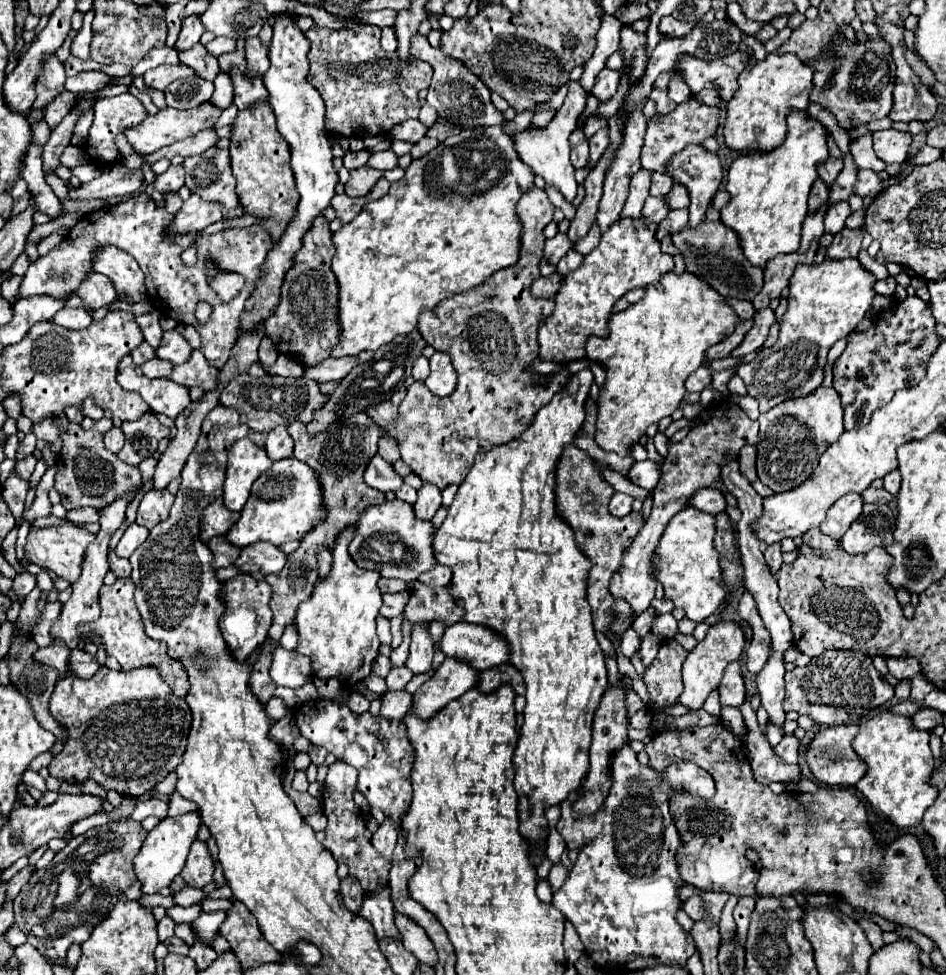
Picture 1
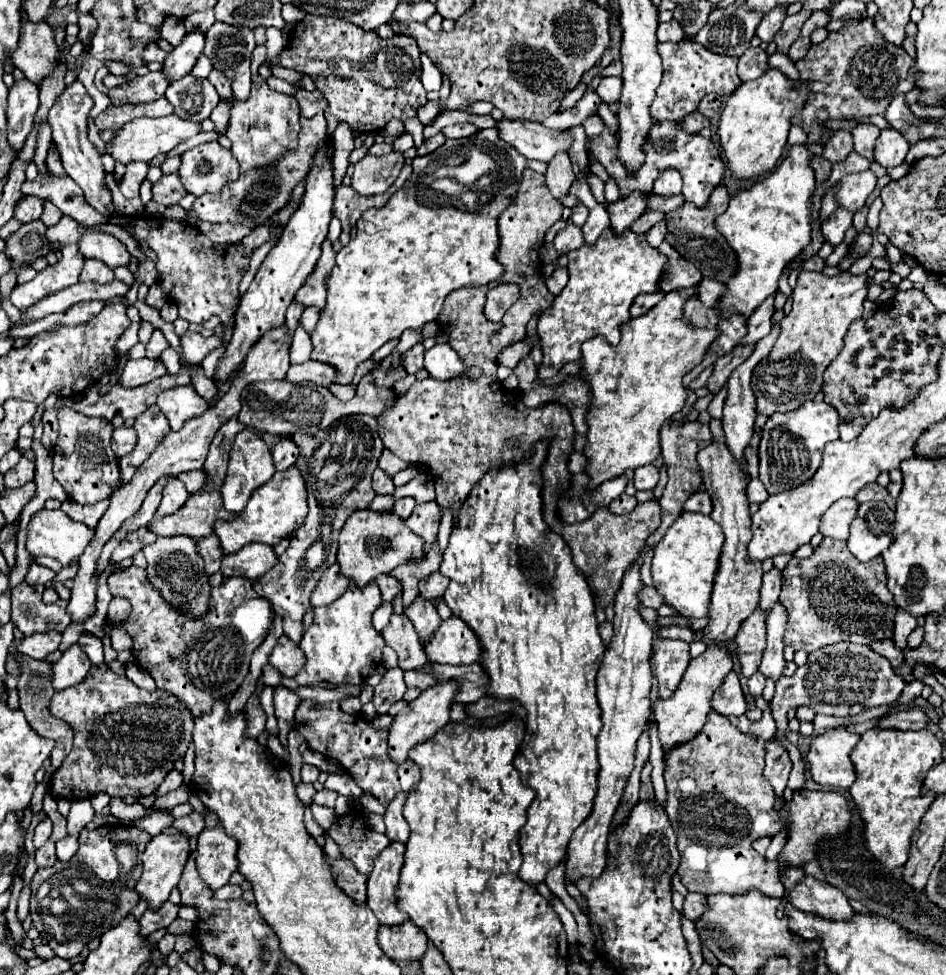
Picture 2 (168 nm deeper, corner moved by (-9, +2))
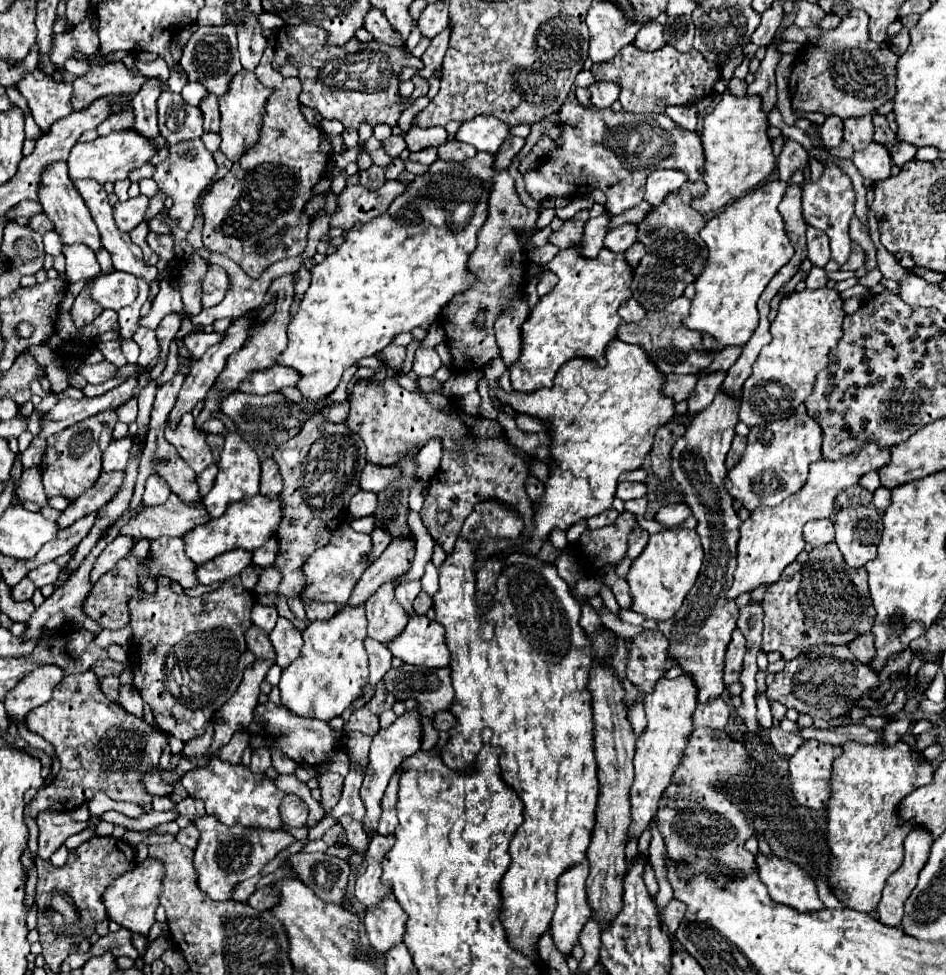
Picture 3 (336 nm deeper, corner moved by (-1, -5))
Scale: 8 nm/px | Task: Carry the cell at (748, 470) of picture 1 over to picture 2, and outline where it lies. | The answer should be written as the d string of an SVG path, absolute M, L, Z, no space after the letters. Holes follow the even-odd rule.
M754 434L750 444L746 446L746 452L744 452L744 460L746 460L746 470L752 478L758 476L758 442L760 442L760 436Z

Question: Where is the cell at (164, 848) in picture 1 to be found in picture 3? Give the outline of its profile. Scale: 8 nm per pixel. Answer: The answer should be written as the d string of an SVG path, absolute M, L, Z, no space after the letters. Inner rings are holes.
M148 857L142 863L138 863L132 871L128 871L126 875L118 877L104 893L104 905L108 911L108 917L118 921L122 927L140 933L140 935L148 935L148 929L154 925L154 913L156 907L160 905L160 891L162 891L162 863L158 863L158 859Z

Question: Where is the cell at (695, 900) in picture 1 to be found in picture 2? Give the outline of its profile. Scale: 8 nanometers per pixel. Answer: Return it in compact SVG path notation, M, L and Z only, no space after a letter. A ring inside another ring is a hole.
M688 892L686 900L684 900L684 916L688 920L698 920L698 916L702 916L702 912L706 908L706 896L704 894L696 894L696 892Z

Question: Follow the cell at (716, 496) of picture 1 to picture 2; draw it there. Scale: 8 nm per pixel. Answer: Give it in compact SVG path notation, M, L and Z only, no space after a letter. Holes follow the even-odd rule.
M704 490L696 492L694 496L690 496L690 498L684 502L684 510L686 510L686 512L690 510L690 512L700 512L700 514L710 514L710 508L712 508L710 496L706 496Z

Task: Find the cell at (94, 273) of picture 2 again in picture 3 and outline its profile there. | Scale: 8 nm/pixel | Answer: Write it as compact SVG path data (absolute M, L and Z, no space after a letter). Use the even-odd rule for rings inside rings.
M86 245L64 247L62 253L66 257L66 281L68 283L90 279L100 273L100 265L96 261L96 255Z

